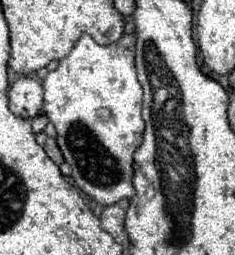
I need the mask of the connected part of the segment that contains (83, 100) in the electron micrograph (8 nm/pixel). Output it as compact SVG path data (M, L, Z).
M127 33L109 45L99 45L89 35L81 35L73 51L43 79L43 89L43 111L57 129L57 145L73 169L77 187L101 205L131 199L135 195L133 153L145 131L141 119L143 89L135 71L135 33Z

